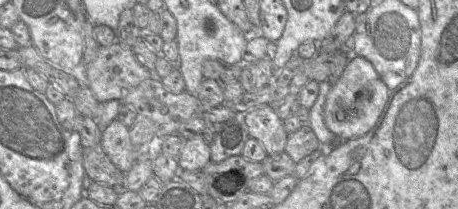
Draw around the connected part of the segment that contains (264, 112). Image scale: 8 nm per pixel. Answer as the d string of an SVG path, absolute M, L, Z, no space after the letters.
M264 105L251 109L244 114L244 119L250 138L258 140L268 155L284 152L289 134L275 106Z

